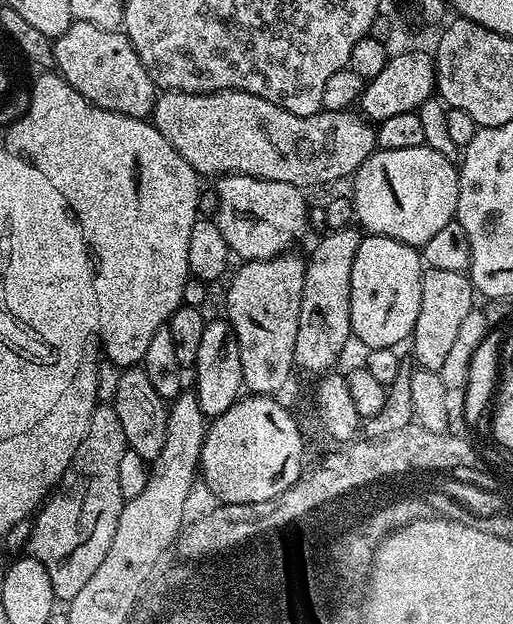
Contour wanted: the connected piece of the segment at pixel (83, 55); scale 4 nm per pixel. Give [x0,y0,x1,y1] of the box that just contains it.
[52,20,158,118]

